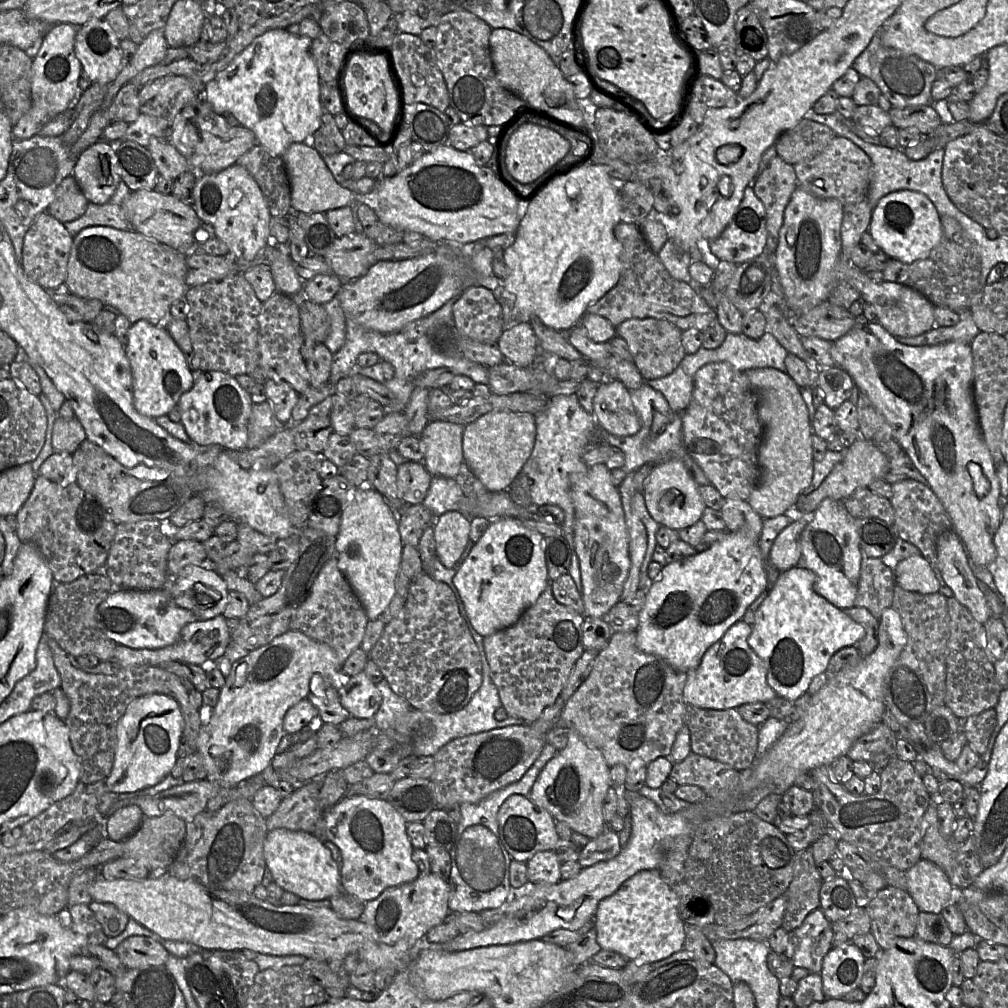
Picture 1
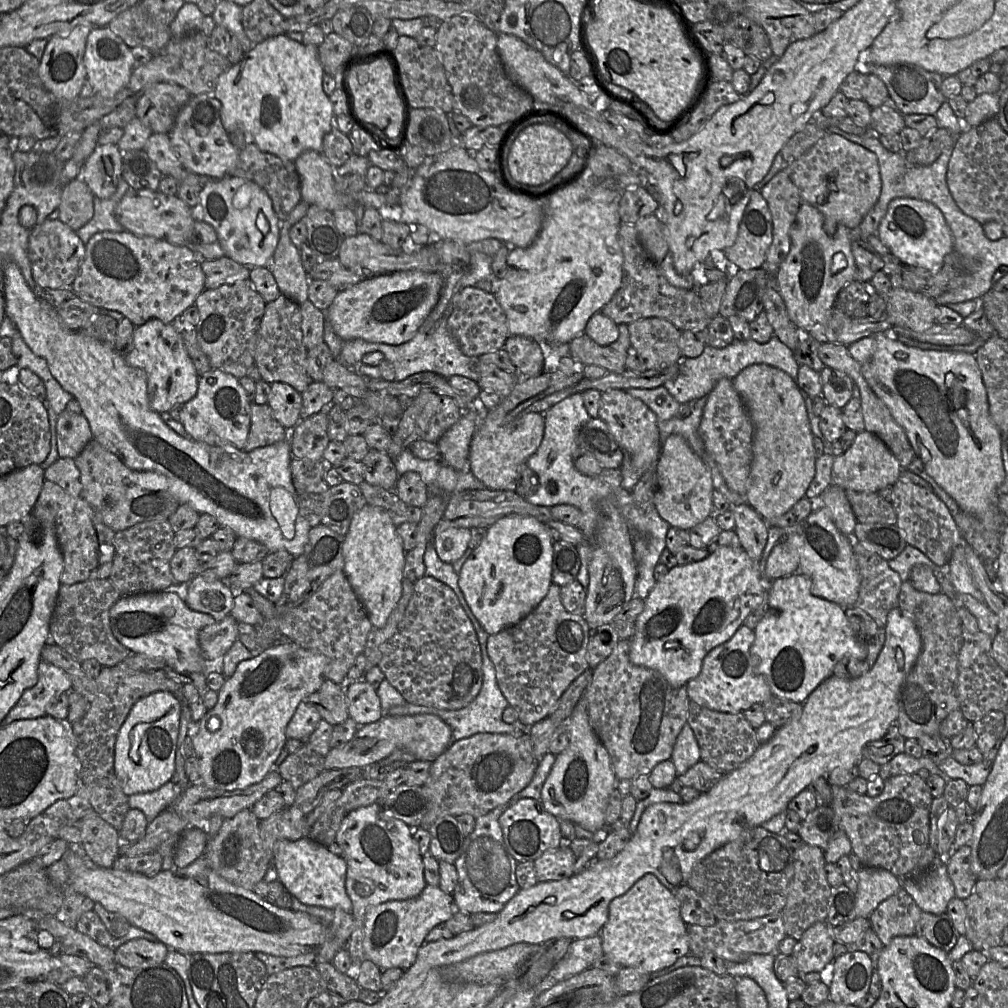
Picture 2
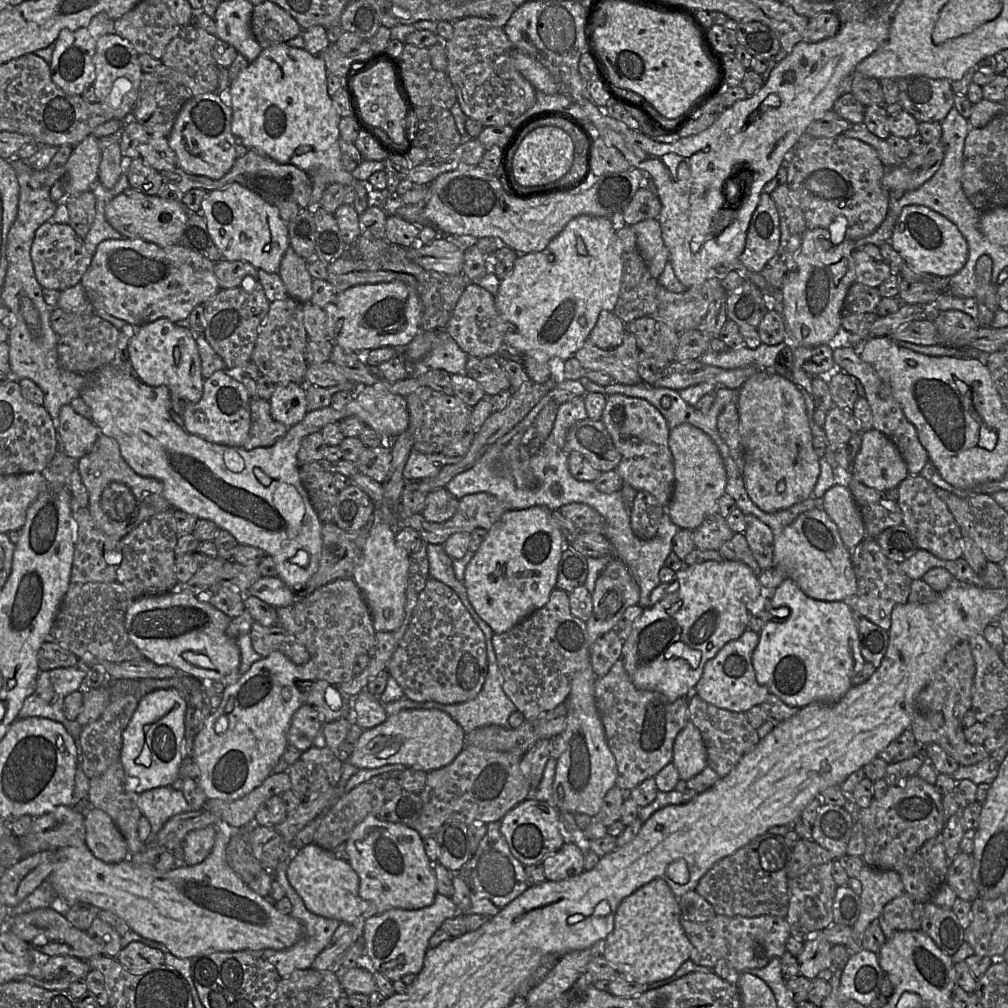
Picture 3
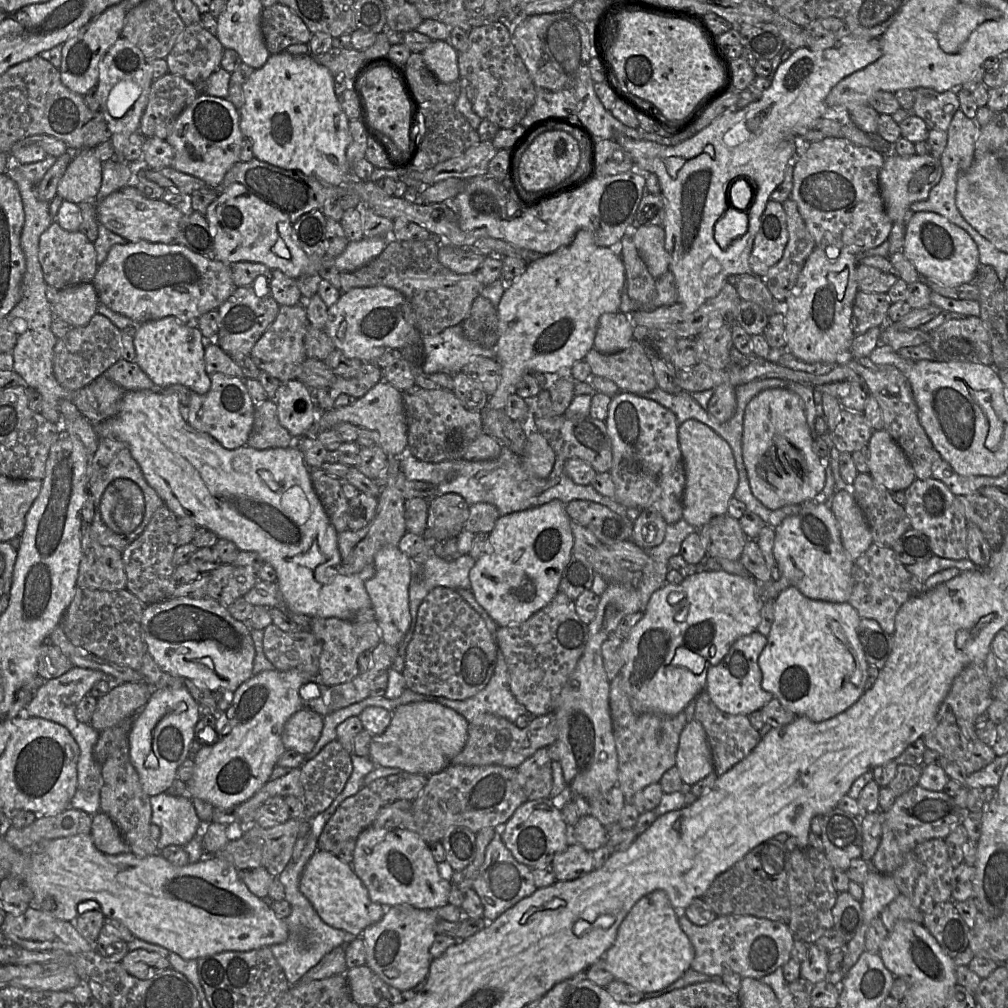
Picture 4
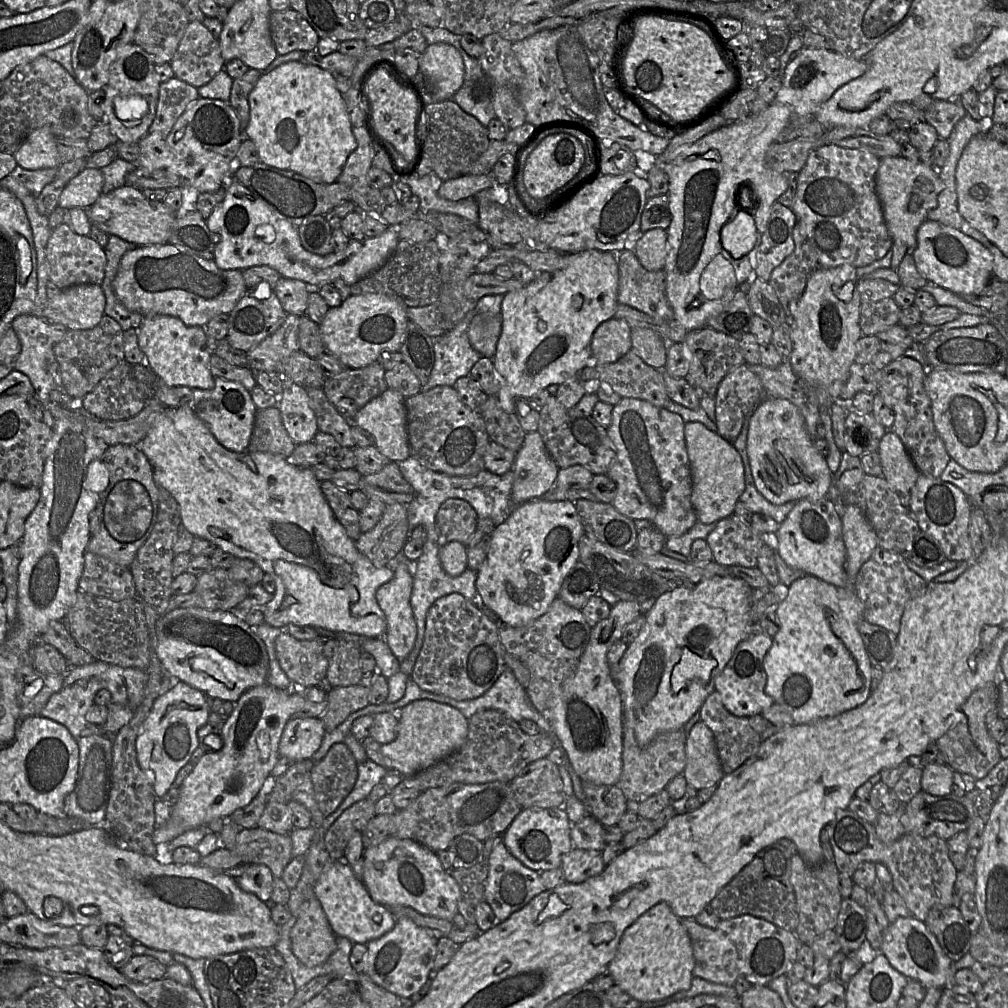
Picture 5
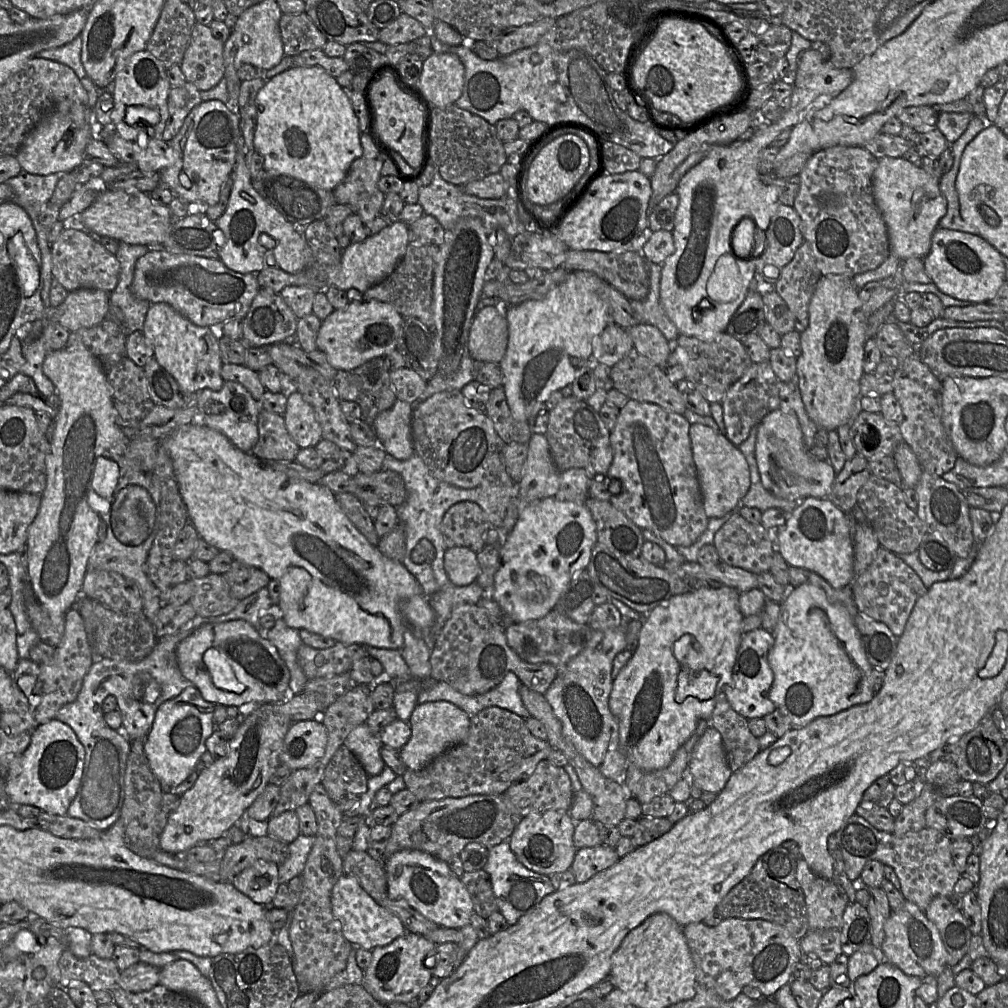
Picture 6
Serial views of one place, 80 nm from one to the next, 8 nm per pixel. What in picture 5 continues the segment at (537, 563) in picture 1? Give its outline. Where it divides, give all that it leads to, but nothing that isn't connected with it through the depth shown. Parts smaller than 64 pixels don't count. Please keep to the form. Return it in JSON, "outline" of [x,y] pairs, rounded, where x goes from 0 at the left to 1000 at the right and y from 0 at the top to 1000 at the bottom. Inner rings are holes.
{"outline":[[[527,496],[509,504],[505,513],[491,523],[486,531],[483,552],[472,567],[471,581],[474,592],[498,619],[518,622],[526,619],[545,604],[555,591],[557,579],[574,556],[573,540],[580,525],[571,507],[570,498],[564,496]]]}

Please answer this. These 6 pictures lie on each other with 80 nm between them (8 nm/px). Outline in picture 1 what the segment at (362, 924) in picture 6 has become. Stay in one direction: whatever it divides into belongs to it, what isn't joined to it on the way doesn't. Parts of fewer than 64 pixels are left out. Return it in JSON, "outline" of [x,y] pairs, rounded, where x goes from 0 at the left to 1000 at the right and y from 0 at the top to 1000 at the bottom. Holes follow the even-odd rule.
{"outline":[[[278,821],[266,824],[261,839],[265,862],[271,873],[283,884],[300,892],[321,893],[340,884],[337,857],[333,855],[321,835],[313,828]]]}

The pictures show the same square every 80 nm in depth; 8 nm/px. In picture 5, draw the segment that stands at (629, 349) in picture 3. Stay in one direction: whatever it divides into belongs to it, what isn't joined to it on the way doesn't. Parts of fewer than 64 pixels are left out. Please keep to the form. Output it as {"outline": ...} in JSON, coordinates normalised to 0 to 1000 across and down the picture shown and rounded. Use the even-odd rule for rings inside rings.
{"outline":[[[629,346],[608,360],[588,360],[595,377],[604,380],[616,394],[640,397],[659,405],[666,397],[656,368],[642,361]]]}

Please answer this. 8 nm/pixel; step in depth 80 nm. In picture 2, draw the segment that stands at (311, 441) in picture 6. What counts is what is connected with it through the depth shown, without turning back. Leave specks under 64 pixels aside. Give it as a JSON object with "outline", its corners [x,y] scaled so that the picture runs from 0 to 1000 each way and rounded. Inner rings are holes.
{"outline":[[[270,380],[266,401],[272,415],[285,427],[291,426],[299,417],[300,392],[287,381]]]}

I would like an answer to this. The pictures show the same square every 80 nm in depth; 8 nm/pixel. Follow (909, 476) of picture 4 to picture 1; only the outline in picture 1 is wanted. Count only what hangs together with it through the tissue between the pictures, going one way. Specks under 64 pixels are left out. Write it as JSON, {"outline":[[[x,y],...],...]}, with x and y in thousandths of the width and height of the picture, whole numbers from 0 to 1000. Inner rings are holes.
{"outline":[[[851,434],[841,444],[838,453],[826,463],[816,479],[805,489],[796,490],[789,504],[795,509],[809,508],[817,495],[837,496],[850,485],[861,484],[866,477],[877,475],[883,465],[882,453],[865,438]]]}

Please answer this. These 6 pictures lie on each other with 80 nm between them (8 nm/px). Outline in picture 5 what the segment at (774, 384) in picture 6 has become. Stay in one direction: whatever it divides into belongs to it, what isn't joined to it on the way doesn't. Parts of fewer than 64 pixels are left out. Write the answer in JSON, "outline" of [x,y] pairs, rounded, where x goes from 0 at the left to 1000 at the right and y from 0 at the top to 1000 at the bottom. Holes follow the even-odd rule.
{"outline":[[[739,360],[719,373],[708,394],[712,430],[723,438],[734,431],[739,412],[762,395],[755,376]]]}

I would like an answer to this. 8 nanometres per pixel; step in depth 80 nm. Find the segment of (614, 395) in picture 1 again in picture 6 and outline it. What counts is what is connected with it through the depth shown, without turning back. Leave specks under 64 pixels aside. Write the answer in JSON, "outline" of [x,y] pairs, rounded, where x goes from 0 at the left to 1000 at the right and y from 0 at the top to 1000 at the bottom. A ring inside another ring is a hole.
{"outline":[[[626,397],[621,400],[621,402],[615,405],[614,412],[611,418],[611,422],[607,428],[605,428],[605,438],[608,444],[608,456],[603,465],[602,471],[615,478],[615,482],[608,477],[607,482],[607,493],[604,498],[611,505],[616,507],[620,512],[625,515],[629,520],[631,520],[636,525],[644,525],[649,528],[652,532],[659,535],[667,542],[685,542],[691,537],[691,535],[700,526],[703,514],[699,510],[696,491],[693,481],[693,476],[691,473],[691,467],[688,455],[688,449],[686,444],[686,438],[684,434],[684,426],[686,421],[684,418],[676,411],[668,410],[658,406],[657,404],[643,399],[636,399],[632,397]]]}

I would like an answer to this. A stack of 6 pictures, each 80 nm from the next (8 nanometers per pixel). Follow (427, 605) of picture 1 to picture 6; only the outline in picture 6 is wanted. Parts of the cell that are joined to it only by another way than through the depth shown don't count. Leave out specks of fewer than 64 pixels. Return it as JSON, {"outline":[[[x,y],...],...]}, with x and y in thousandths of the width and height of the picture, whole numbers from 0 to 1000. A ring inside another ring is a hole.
{"outline":[[[472,599],[452,600],[431,634],[427,646],[427,673],[441,677],[461,689],[479,688],[493,681],[504,667],[509,667],[525,684],[540,688],[554,670],[545,658],[524,658],[503,639],[499,626],[491,621]]]}

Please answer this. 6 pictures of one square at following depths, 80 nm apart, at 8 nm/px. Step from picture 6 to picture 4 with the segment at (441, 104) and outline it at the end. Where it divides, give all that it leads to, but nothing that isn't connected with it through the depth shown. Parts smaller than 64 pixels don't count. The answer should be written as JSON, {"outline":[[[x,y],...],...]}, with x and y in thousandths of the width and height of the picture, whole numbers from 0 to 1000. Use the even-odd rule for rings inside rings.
{"outline":[[[442,40],[430,41],[420,52],[425,69],[438,82],[455,79],[454,51]]]}

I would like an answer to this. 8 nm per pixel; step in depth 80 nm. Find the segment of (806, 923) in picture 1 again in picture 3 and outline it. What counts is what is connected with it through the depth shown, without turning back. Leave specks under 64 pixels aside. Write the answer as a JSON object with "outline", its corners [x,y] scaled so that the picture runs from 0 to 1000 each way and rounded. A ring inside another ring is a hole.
{"outline":[[[812,924],[797,936],[796,944],[790,949],[794,967],[808,972],[814,963],[824,960],[824,939],[816,924]]]}

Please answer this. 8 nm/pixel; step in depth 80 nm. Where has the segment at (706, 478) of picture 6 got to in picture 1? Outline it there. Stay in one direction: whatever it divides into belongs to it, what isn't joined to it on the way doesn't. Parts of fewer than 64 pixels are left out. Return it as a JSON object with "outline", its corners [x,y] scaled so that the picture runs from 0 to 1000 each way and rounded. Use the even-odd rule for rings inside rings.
{"outline":[[[661,455],[652,459],[639,477],[638,493],[643,508],[655,521],[675,526],[693,516],[701,503],[693,489],[692,480],[673,455]]]}

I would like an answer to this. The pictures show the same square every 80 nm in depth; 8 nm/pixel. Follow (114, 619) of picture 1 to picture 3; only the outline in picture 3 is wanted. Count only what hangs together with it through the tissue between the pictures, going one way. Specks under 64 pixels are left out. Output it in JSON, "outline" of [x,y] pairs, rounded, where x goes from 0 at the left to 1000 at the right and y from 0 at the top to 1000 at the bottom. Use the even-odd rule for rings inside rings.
{"outline":[[[178,583],[160,590],[136,593],[124,609],[127,631],[144,653],[156,660],[167,660],[178,664],[200,676],[221,676],[226,670],[237,665],[239,647],[235,634],[227,632],[224,628],[228,616],[228,612],[203,593],[195,592],[188,586]]]}

